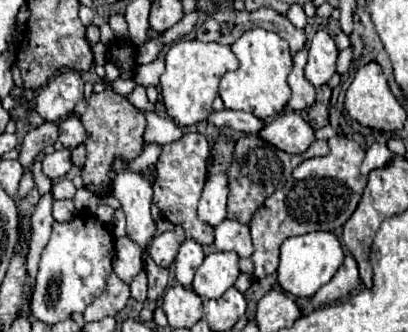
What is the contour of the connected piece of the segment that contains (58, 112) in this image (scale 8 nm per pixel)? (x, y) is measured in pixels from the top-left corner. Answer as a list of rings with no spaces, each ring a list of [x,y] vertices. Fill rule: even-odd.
[[[64,70],[36,92],[36,112],[46,122],[58,122],[68,116],[84,96],[84,82],[78,72]]]

